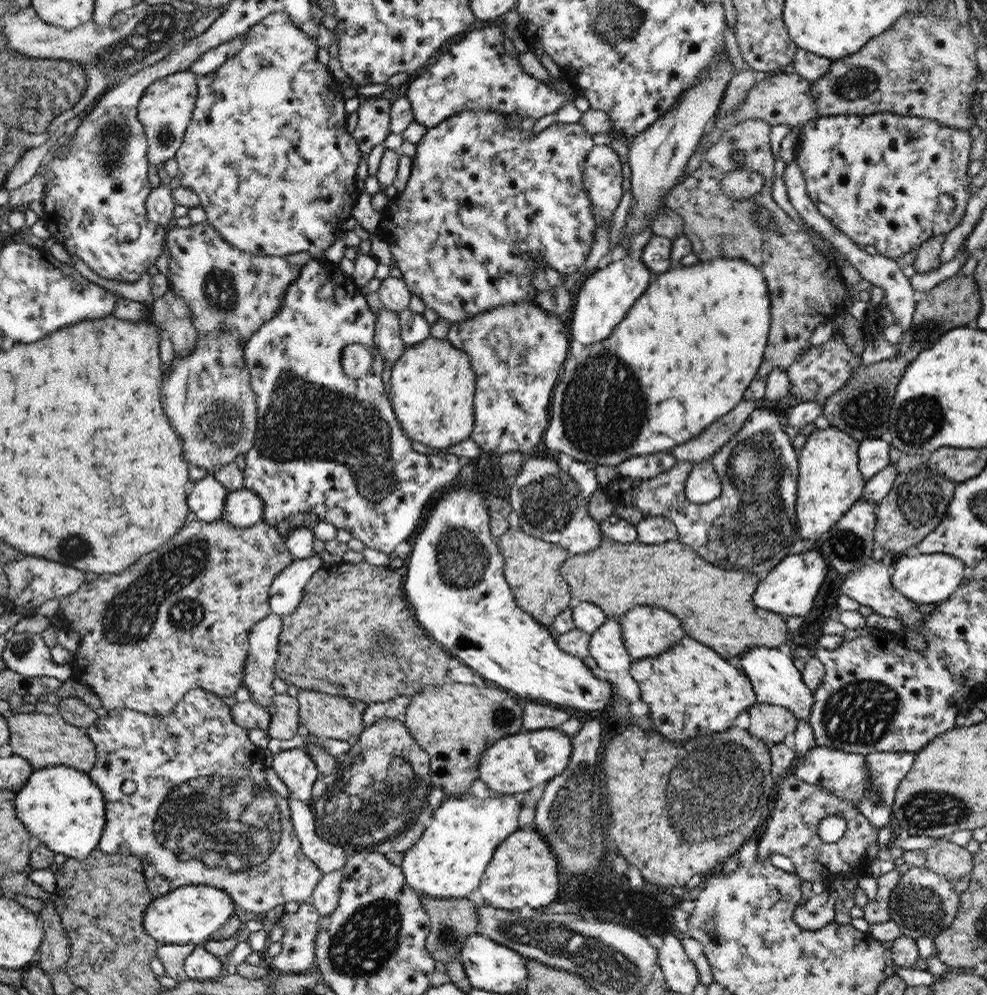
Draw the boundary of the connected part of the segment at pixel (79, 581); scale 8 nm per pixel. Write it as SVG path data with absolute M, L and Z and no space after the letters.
M30 554L24 555L18 560L13 560L5 566L5 574L9 580L8 604L22 606L22 608L36 608L52 598L61 599L64 596L75 593L84 584L85 572Z

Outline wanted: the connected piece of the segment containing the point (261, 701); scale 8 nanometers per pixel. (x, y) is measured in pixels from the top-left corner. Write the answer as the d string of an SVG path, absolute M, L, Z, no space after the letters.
M271 613L250 634L250 653L243 684L250 691L250 699L273 714L272 704L276 692L272 682L277 678L275 664L279 655L279 636L283 622Z

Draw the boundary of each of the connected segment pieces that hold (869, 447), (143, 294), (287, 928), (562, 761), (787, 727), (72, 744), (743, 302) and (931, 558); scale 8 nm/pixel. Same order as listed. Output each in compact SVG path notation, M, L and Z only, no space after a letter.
M873 438L859 443L858 466L867 481L889 465L890 445L881 438Z
M71 254L71 257L72 265L86 280L90 280L90 282L102 286L102 288L112 293L118 293L118 295L124 299L142 303L146 307L152 306L156 300L151 292L150 283L152 282L152 278L148 272L144 273L144 275L134 283L112 281L95 274L78 256Z
M311 901L301 903L294 913L276 915L275 926L284 928L284 937L280 940L282 951L271 959L272 971L302 974L315 969L321 918L318 908Z
M559 729L528 731L514 734L496 742L479 758L479 781L484 782L495 794L512 795L528 792L538 784L547 783L558 777L571 762L572 742L568 735Z
M756 702L749 708L749 713L751 723L747 731L769 745L783 743L786 735L796 730L797 718L783 706Z
M16 713L5 717L10 731L9 745L13 755L27 759L35 769L66 765L89 773L96 765L96 744L88 738L83 727L72 726L59 714Z
M716 258L712 262L704 261L704 264L700 262L696 266L686 266L686 268L678 268L672 272L661 273L656 278L656 282L648 285L648 294L645 293L639 299L640 302L637 301L632 306L632 310L628 310L628 318L624 318L624 322L619 322L620 326L615 328L611 337L585 346L576 357L568 357L567 364L564 365L563 373L560 375L559 384L555 386L551 424L548 425L543 442L547 452L556 450L572 456L573 460L580 460L580 462L585 462L591 466L599 463L616 468L621 462L637 454L644 456L645 454L671 450L675 446L696 438L698 434L702 434L712 422L716 422L718 418L728 414L734 406L742 401L746 388L756 378L758 366L762 364L768 330L770 330L772 303L768 300L766 292L768 292L767 283L760 270L750 266L747 262L742 262L742 259Z
M934 553L918 555L902 555L896 560L896 569L891 576L893 587L908 600L917 604L940 604L950 598L952 593L966 576L966 566L959 559L949 554Z

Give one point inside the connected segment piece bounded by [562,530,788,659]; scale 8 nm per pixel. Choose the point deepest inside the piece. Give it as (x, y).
(715, 606)

